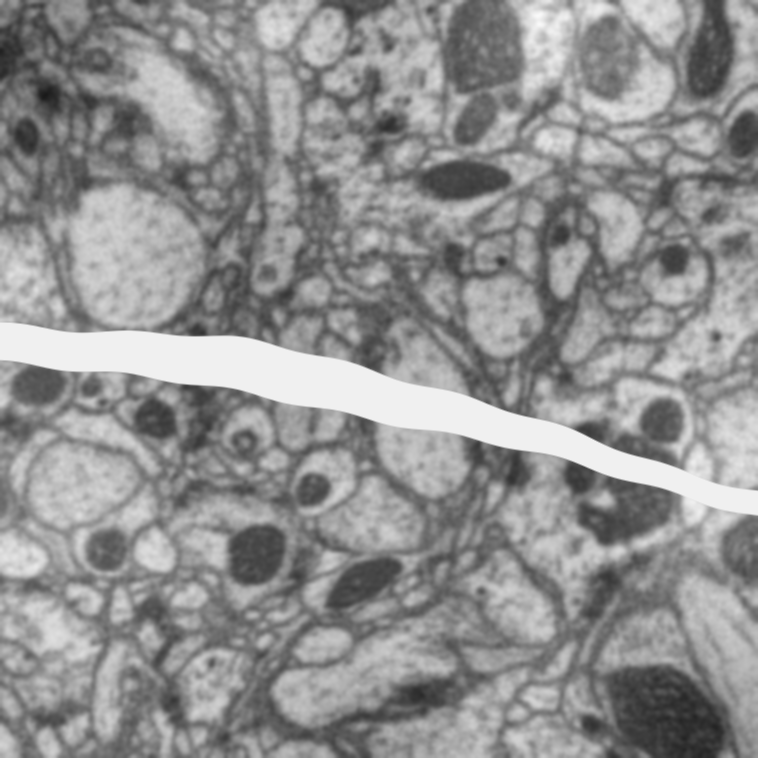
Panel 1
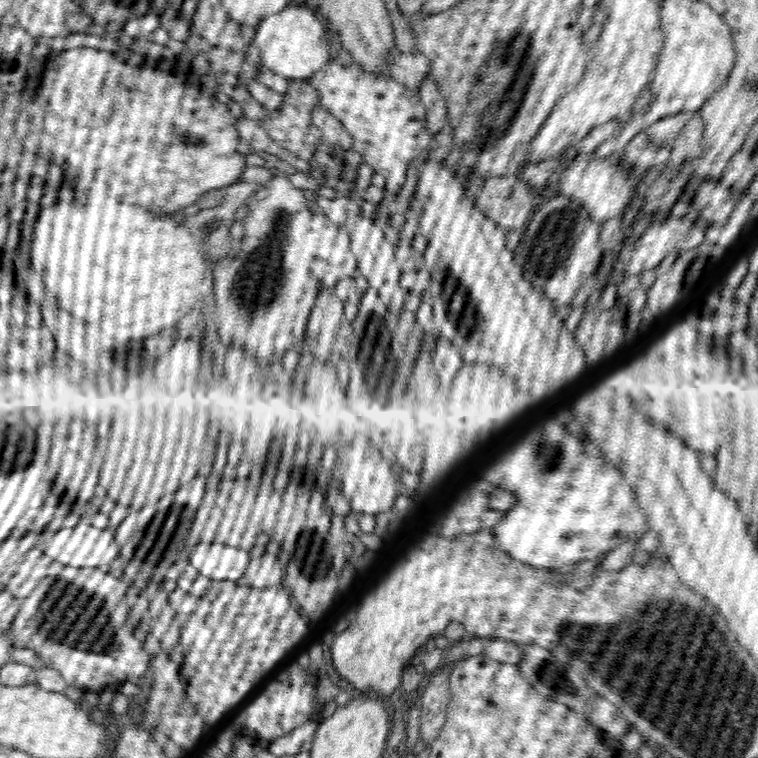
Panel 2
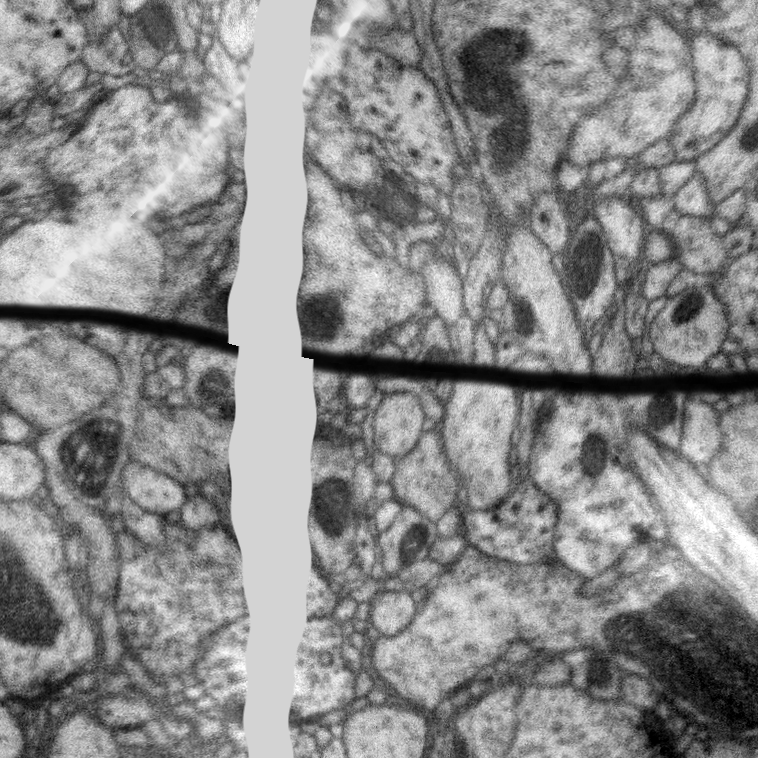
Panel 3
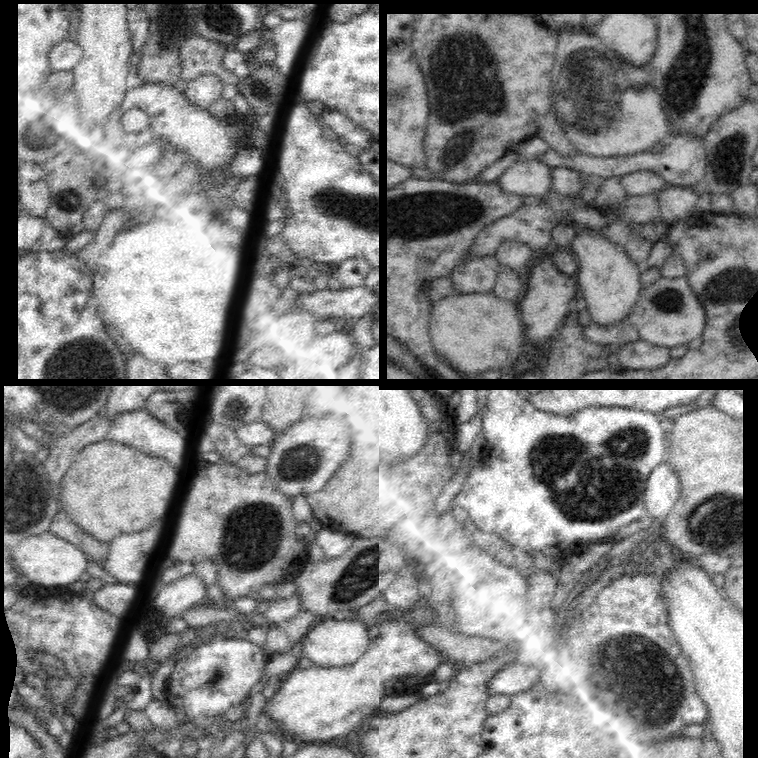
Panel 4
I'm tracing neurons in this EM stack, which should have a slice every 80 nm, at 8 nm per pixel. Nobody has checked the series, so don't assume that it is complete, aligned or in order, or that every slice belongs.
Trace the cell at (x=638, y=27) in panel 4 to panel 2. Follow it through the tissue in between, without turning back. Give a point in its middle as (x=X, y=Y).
(x=699, y=52)

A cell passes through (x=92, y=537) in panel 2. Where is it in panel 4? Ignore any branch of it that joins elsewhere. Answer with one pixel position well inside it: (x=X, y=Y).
(x=47, y=560)

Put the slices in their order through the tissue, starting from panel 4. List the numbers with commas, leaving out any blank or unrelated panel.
4, 1, 3, 2

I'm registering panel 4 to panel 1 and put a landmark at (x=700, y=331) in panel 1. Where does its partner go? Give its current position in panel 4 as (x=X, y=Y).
(x=697, y=366)

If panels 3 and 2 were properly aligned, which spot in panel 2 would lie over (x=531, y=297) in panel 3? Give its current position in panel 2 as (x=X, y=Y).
(x=474, y=288)

